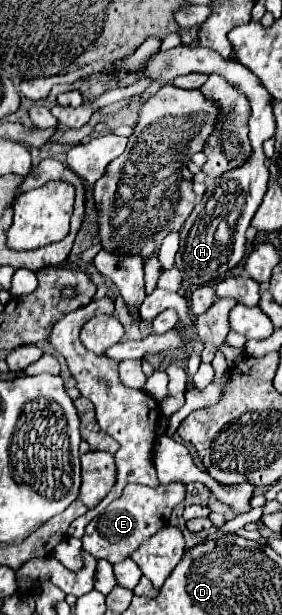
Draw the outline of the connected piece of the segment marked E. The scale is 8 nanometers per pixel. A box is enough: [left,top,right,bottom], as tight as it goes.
[82,484,186,564]

